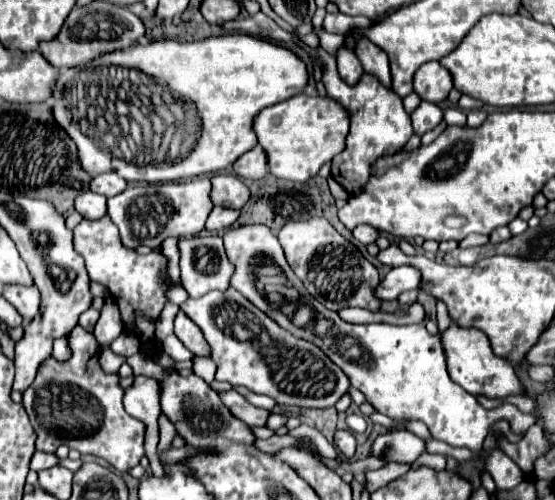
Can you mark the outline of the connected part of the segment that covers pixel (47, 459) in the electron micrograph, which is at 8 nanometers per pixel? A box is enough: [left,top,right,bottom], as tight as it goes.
[31,452,59,472]

